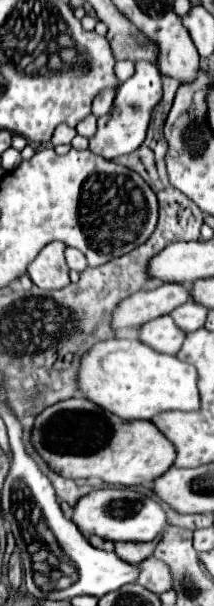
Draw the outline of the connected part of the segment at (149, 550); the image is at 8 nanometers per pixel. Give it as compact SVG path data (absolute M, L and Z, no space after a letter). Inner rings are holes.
M159 534L151 542L117 542L115 552L117 552L117 556L123 556L125 560L129 560L129 564L139 564L153 554L153 550L161 538L163 538L163 534Z

